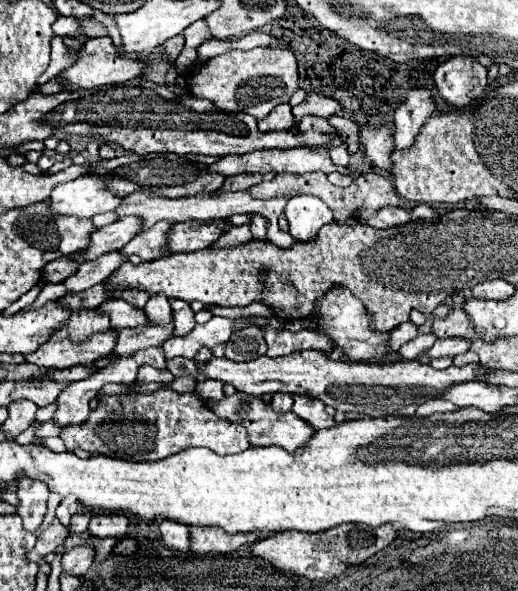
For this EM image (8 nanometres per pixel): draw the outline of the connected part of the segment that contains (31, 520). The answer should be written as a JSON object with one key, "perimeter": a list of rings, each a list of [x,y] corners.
{"perimeter":[[[21,477],[16,493],[19,499],[17,515],[23,519],[23,525],[27,531],[35,531],[41,525],[47,511],[45,503],[50,494],[47,485],[41,481],[29,481]]]}

